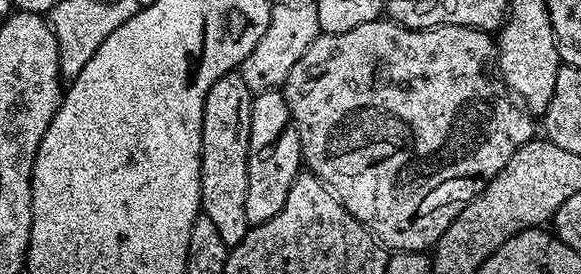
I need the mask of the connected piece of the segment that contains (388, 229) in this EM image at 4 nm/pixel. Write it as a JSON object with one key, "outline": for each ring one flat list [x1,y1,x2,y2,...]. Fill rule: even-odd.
{"outline":[[377,20,358,24,358,28,350,28,350,32,319,33,301,59,289,70,288,78,282,85,292,121,300,134,303,165,335,194,346,212,357,218,372,233,372,237,389,251,424,252,435,247,442,232,450,228,464,205,479,196,486,184,490,184,490,180,494,180,494,176,498,176,498,172,506,168,510,156,514,156,514,152,518,152,522,144,532,141,534,137,533,115,513,101,501,79,494,73,497,58,498,46,493,35,489,31,475,30,469,26,436,26,432,30,411,30,396,22]]}

